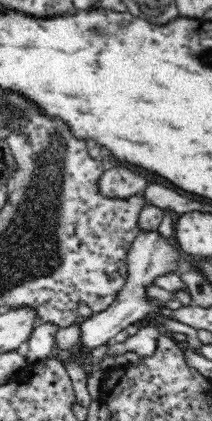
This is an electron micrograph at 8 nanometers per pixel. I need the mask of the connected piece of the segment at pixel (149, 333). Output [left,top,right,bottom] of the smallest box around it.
[106,323,161,358]

